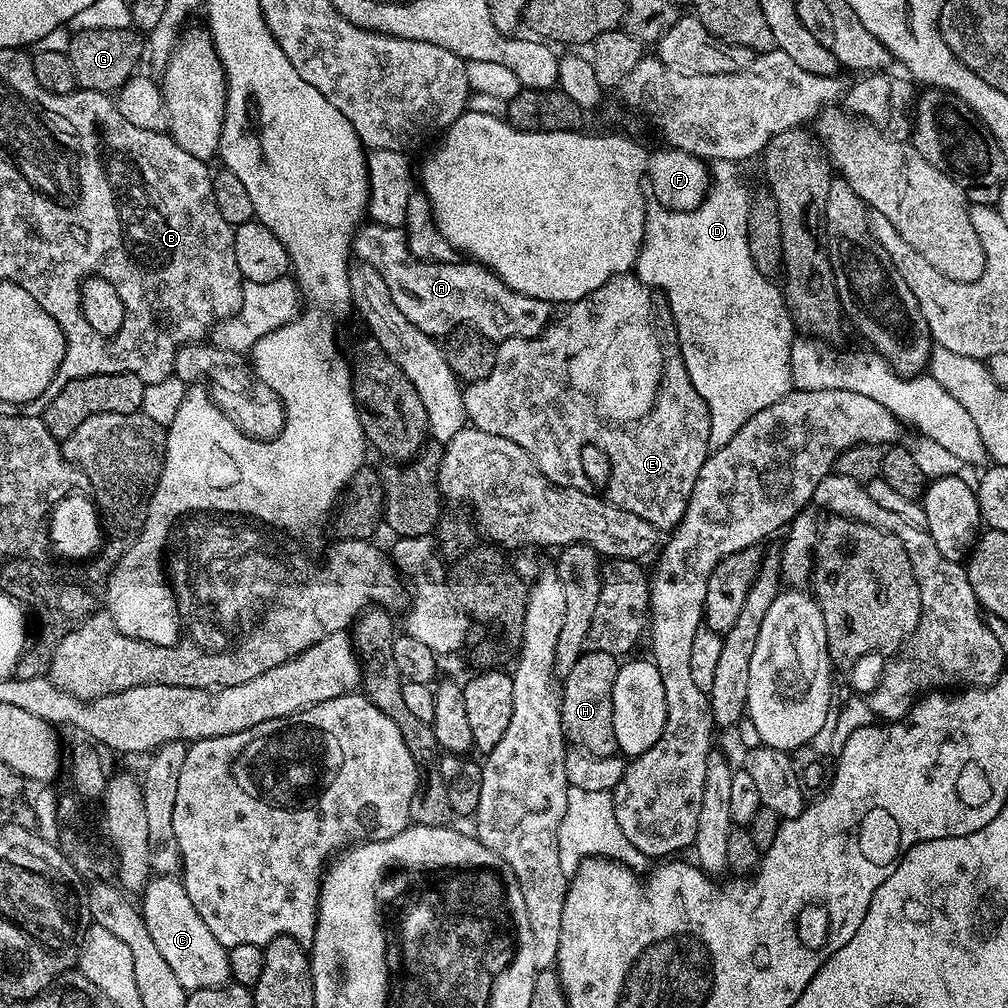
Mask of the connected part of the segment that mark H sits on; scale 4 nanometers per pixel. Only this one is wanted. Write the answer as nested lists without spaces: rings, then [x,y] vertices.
[[[585,651],[578,658],[578,662],[574,662],[574,670],[570,670],[568,675],[563,677],[560,713],[564,738],[571,747],[581,748],[599,756],[617,755],[612,695],[614,694],[614,678],[619,669],[617,657],[605,652]]]

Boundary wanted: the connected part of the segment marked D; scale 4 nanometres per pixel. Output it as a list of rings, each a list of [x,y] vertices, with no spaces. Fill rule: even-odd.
[[[713,160],[710,183],[704,200],[689,212],[674,212],[655,198],[654,186],[642,183],[646,206],[646,230],[634,274],[649,288],[661,293],[668,302],[672,321],[676,324],[682,358],[694,382],[694,390],[702,394],[710,414],[710,445],[722,448],[766,406],[774,406],[793,391],[790,374],[790,352],[794,339],[792,313],[779,283],[763,276],[750,258],[748,241],[748,201],[750,188],[744,185],[741,165],[734,160]]]

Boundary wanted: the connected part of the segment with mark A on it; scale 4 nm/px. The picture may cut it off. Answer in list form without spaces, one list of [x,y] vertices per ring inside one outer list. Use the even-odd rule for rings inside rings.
[[[375,222],[361,225],[353,237],[353,255],[361,263],[374,266],[374,270],[382,275],[382,280],[390,291],[391,301],[398,307],[398,310],[402,311],[402,314],[418,327],[418,330],[422,330],[423,333],[433,338],[445,337],[458,327],[472,327],[479,330],[484,337],[490,338],[495,344],[510,338],[533,340],[535,336],[541,336],[544,329],[554,319],[553,305],[547,300],[530,298],[526,294],[513,291],[482,264],[477,264],[472,260],[442,262],[442,260],[417,259],[409,250],[407,231],[403,227],[386,227]]]

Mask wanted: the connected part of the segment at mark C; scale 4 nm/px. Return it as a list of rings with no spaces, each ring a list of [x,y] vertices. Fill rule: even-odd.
[[[160,874],[149,880],[142,899],[142,913],[149,936],[174,970],[182,987],[193,992],[199,988],[220,988],[229,983],[231,972],[228,949],[218,942],[218,938],[214,938],[210,926],[206,926],[198,910],[194,910],[194,902],[190,902],[183,883],[175,875]]]

